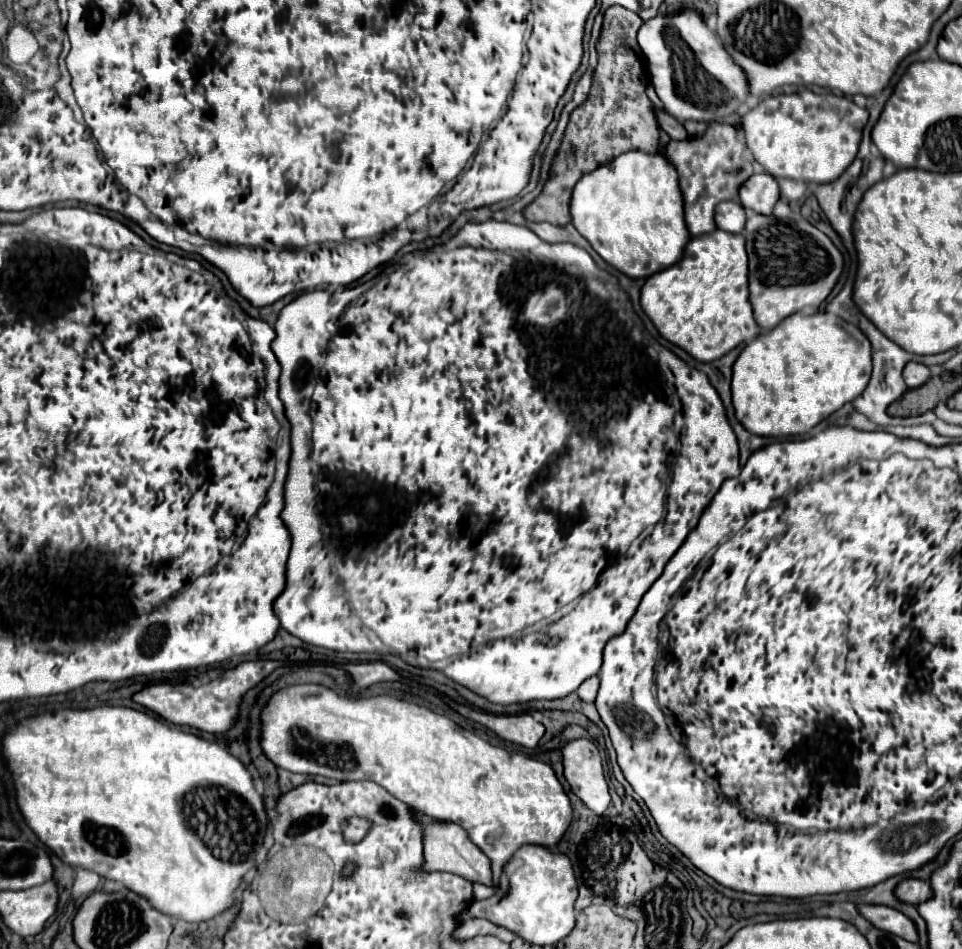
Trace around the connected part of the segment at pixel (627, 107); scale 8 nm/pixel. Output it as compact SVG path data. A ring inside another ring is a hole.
M612 6L604 12L604 26L602 26L602 36L600 36L600 42L596 44L596 50L598 50L598 66L594 70L594 84L590 88L590 94L588 94L588 100L578 106L572 116L570 116L570 124L566 128L566 136L562 140L562 146L554 158L554 164L552 164L552 170L550 170L550 178L542 190L542 194L530 204L524 208L524 216L528 220L534 220L534 222L550 222L550 224L556 224L556 226L566 226L572 216L570 216L570 196L572 196L572 188L574 184L588 172L596 170L598 166L610 162L612 158L624 154L624 152L630 152L630 150L642 150L642 152L648 152L648 154L654 154L658 152L658 134L660 134L660 128L658 128L658 120L656 120L656 112L654 112L654 106L652 102L648 100L646 96L646 88L648 88L648 74L646 74L646 68L644 68L644 62L642 62L642 54L638 52L638 46L636 46L636 32L638 28L642 26L642 18L628 10L628 8L622 8L622 6Z

